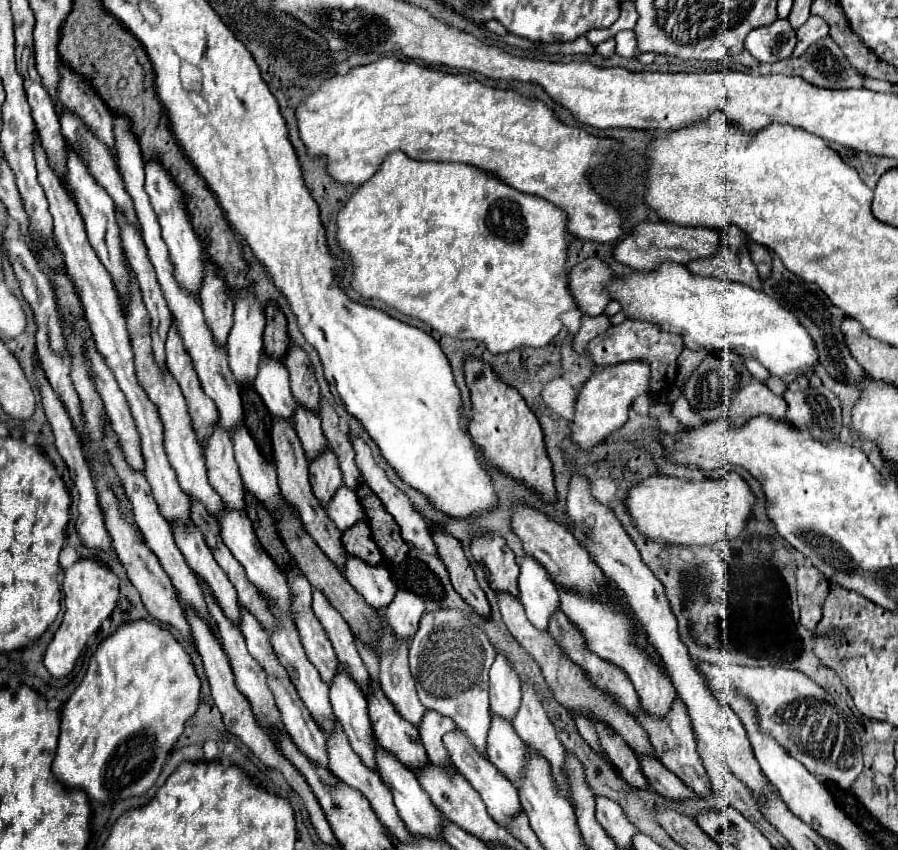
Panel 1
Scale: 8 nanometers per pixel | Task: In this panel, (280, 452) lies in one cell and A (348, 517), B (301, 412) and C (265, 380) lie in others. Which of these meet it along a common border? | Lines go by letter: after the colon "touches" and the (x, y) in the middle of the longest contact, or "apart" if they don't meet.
A: touches (331, 520)
B: touches (299, 440)
C: touches (281, 417)

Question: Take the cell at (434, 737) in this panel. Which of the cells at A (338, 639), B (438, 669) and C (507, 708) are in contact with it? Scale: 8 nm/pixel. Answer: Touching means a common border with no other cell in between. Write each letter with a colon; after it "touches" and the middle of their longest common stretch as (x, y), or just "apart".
A: apart
B: touches (444, 715)
C: apart

